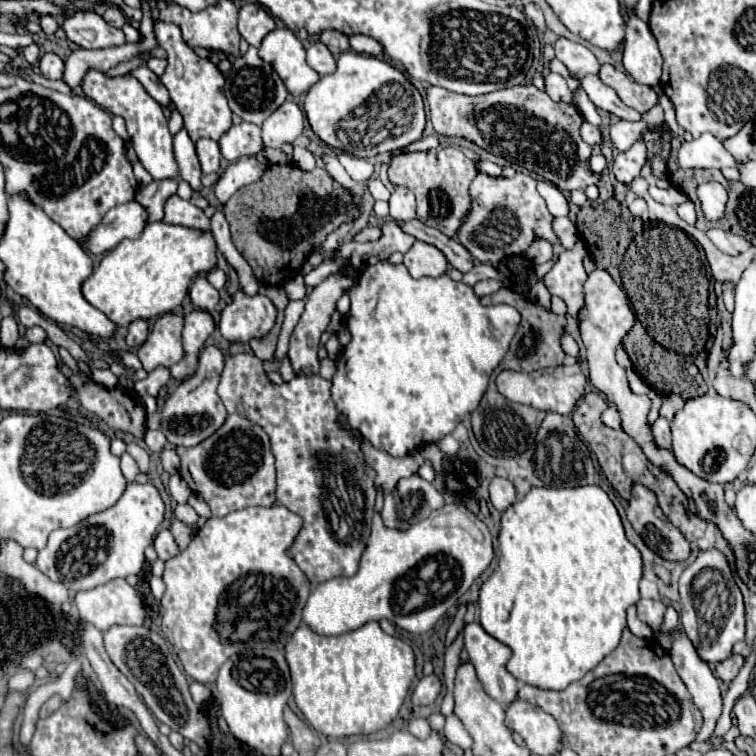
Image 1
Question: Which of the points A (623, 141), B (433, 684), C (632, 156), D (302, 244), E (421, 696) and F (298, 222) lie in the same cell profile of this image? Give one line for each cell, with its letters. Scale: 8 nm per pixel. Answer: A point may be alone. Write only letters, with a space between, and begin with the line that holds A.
A
B E
C
D F

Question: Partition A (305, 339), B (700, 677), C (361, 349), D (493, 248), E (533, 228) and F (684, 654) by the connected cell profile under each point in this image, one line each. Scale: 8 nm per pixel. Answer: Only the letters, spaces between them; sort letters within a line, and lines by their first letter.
A
B F
C
D E

